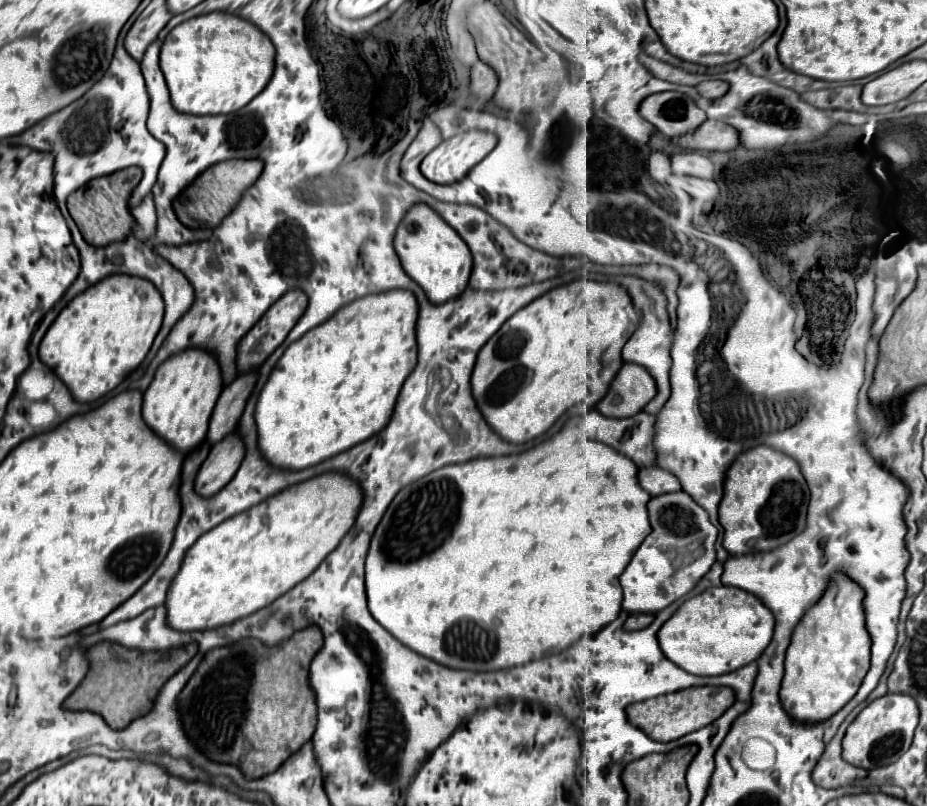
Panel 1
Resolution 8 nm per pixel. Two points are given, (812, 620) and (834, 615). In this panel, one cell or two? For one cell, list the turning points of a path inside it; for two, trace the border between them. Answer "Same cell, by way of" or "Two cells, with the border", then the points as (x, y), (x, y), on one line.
Same cell, by way of (823, 612)

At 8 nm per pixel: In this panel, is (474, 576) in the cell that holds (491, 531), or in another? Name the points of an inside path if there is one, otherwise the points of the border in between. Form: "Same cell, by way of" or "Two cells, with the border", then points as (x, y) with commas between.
Same cell, by way of (490, 553)

